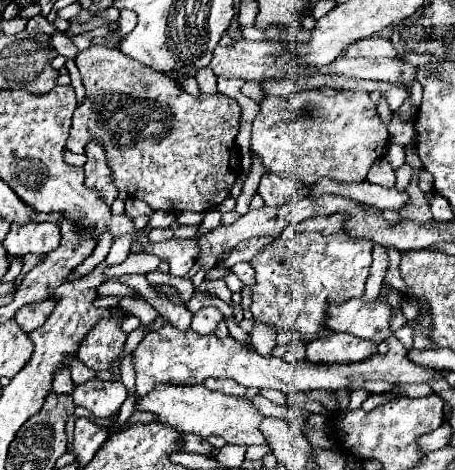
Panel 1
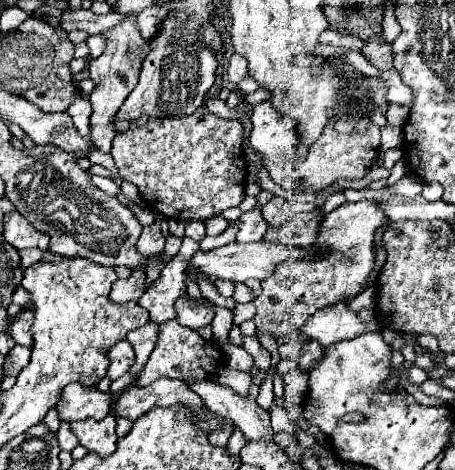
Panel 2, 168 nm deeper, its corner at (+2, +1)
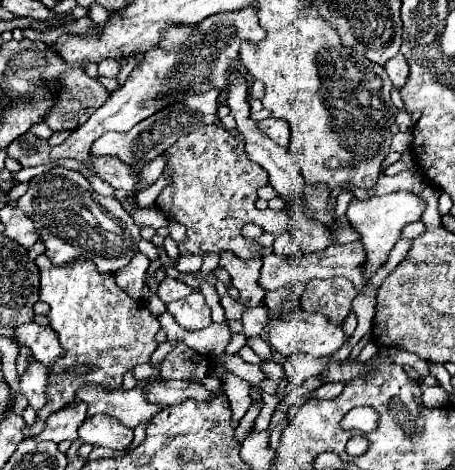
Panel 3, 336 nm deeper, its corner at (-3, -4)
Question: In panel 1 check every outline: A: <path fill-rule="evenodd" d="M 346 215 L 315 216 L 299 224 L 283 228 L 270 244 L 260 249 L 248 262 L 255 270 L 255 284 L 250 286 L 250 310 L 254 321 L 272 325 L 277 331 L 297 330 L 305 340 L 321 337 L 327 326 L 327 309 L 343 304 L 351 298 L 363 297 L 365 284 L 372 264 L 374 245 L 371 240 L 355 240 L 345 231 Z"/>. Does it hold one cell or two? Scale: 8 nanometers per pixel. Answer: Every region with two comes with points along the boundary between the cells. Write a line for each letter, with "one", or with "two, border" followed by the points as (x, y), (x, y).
A: one

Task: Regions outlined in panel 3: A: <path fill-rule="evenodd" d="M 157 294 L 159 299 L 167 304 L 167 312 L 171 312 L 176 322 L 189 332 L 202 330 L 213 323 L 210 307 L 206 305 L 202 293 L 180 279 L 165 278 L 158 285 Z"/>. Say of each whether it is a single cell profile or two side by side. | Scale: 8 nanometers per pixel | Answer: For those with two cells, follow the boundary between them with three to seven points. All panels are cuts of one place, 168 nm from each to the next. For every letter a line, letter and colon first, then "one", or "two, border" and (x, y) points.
A: two, border (197, 291), (170, 301), (167, 305)

